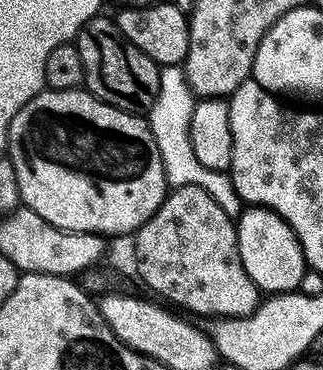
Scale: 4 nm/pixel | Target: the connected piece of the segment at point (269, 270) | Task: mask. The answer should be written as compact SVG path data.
M249 206L236 217L235 223L239 258L243 258L243 270L247 270L251 282L265 294L298 291L307 265L299 238L288 222L269 208Z

